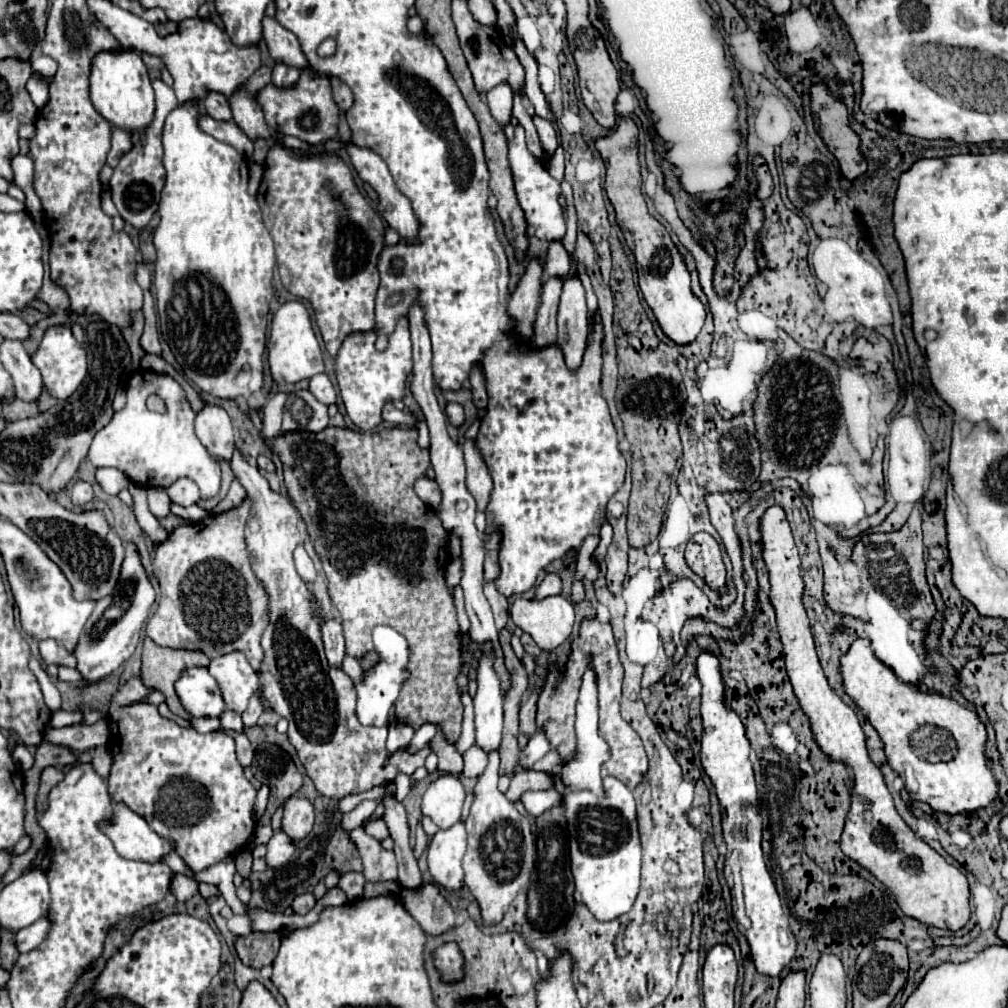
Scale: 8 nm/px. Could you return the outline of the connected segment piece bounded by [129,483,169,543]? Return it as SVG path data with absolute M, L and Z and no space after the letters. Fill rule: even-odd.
M129 483L129 493L133 497L133 513L135 513L135 519L139 523L139 527L157 543L165 541L167 539L167 531L159 525L157 517L149 511L147 507L147 493L141 485L135 485L135 483Z

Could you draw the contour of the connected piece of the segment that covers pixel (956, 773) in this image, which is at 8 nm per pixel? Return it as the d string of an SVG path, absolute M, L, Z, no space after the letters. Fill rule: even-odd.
M869 639L853 641L851 649L841 657L841 675L847 695L857 703L885 743L887 761L903 777L911 799L923 801L933 811L947 815L993 805L999 797L999 783L985 755L987 729L975 711L941 693L921 691L901 681L875 657Z

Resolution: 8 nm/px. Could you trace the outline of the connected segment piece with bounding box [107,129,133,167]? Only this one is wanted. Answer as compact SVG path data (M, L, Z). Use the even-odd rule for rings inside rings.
M113 129L113 139L111 139L111 151L109 151L109 157L107 157L107 165L111 167L117 167L119 163L119 157L125 155L129 149L131 149L131 135L127 131L121 131L121 129Z

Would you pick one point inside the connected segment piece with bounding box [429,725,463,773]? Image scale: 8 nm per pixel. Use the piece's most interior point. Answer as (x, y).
(450, 761)

